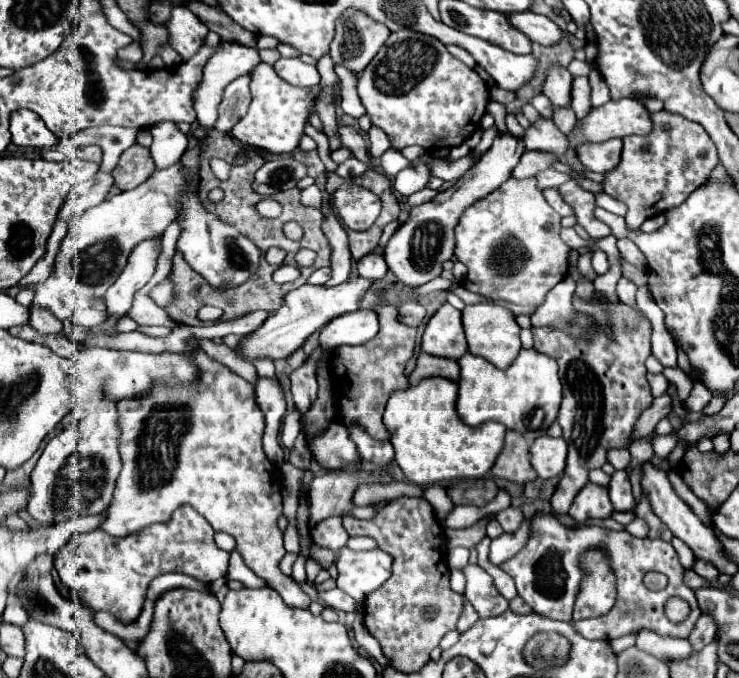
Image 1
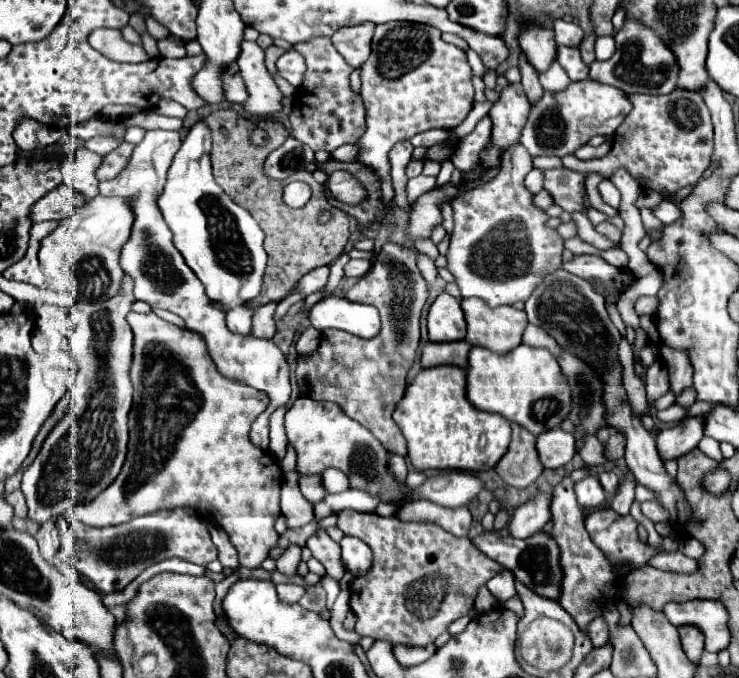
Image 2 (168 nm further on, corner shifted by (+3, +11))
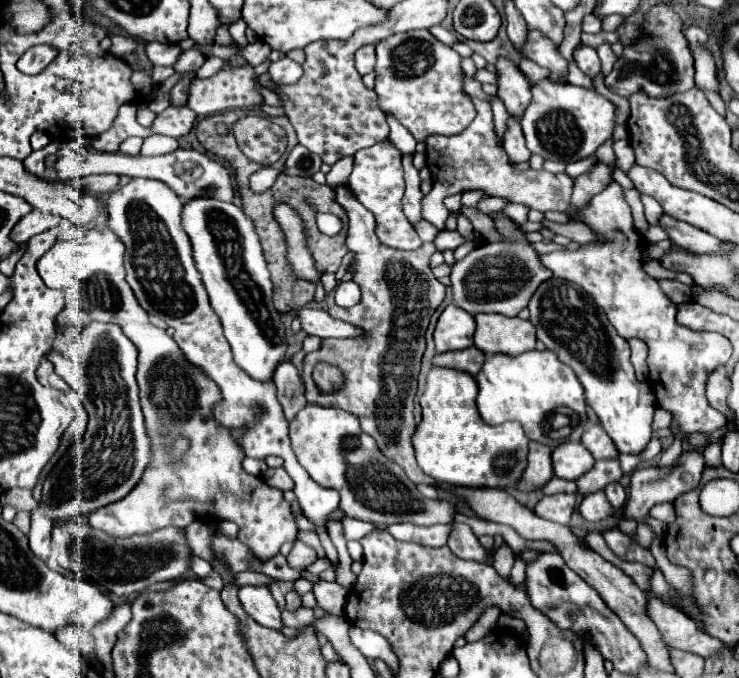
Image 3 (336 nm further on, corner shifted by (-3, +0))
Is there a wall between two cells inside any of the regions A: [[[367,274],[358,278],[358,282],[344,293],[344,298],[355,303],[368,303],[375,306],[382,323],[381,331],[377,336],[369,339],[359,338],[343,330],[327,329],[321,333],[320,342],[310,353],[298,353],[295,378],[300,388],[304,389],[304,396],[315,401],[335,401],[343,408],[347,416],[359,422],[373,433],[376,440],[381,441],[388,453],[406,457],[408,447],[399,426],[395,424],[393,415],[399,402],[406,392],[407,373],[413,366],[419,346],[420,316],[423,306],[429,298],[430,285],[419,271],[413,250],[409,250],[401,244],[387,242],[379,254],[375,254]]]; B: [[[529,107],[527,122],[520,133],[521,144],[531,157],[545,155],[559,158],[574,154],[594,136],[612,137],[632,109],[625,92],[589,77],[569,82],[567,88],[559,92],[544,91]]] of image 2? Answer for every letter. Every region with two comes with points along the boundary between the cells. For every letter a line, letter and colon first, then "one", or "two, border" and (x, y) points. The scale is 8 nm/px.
A: one
B: one

